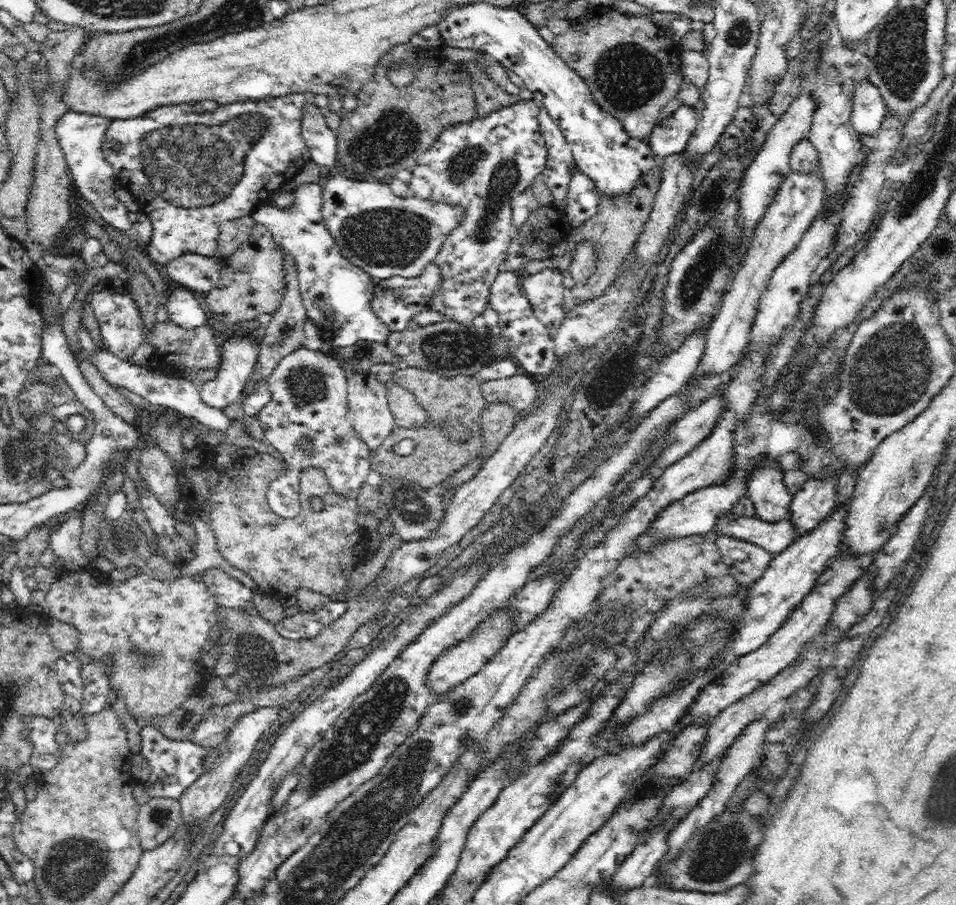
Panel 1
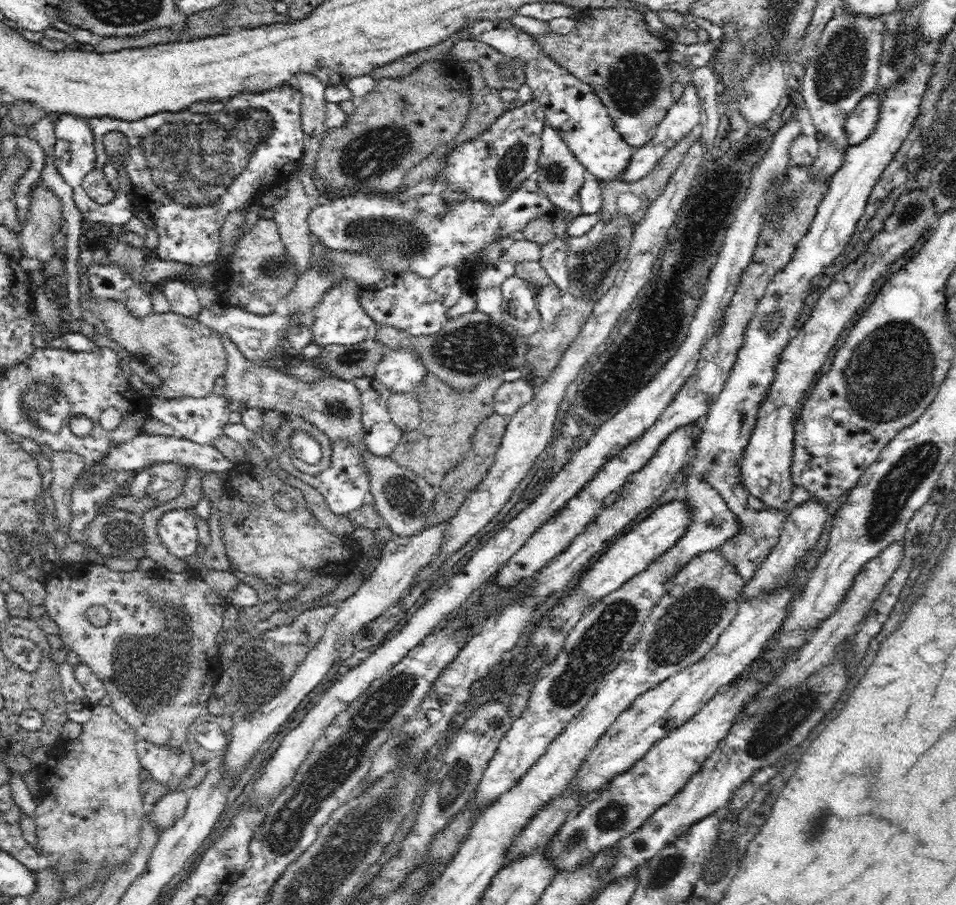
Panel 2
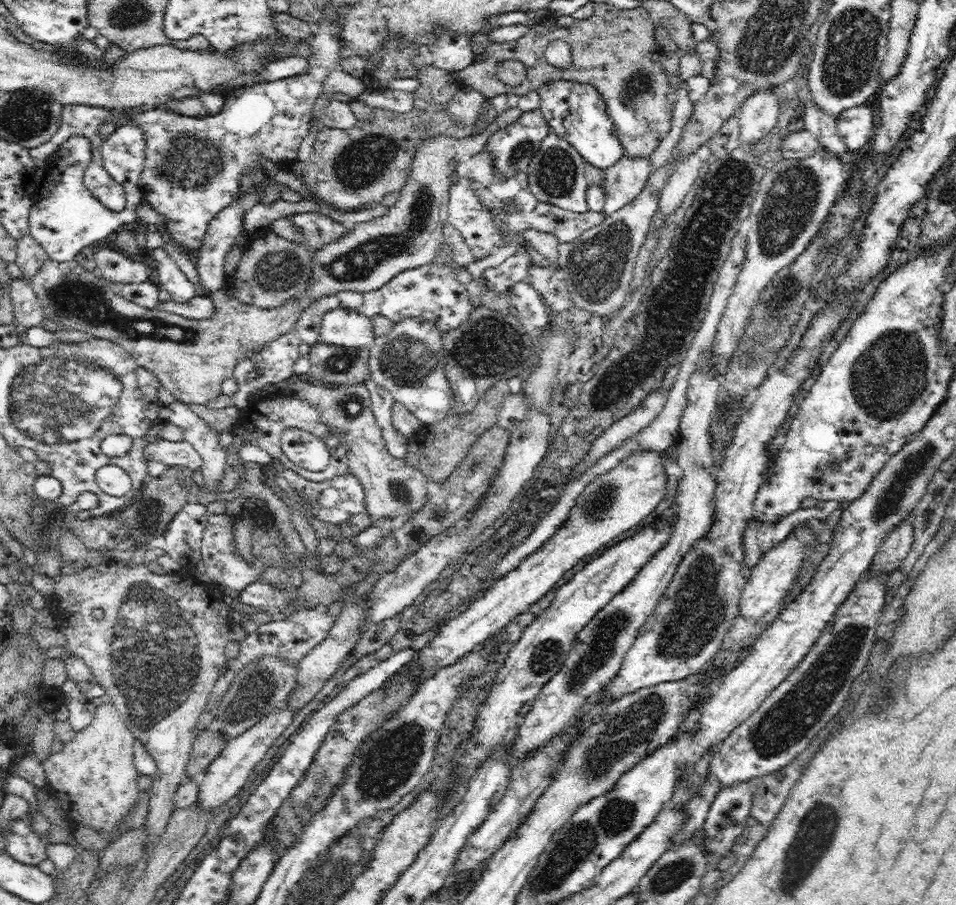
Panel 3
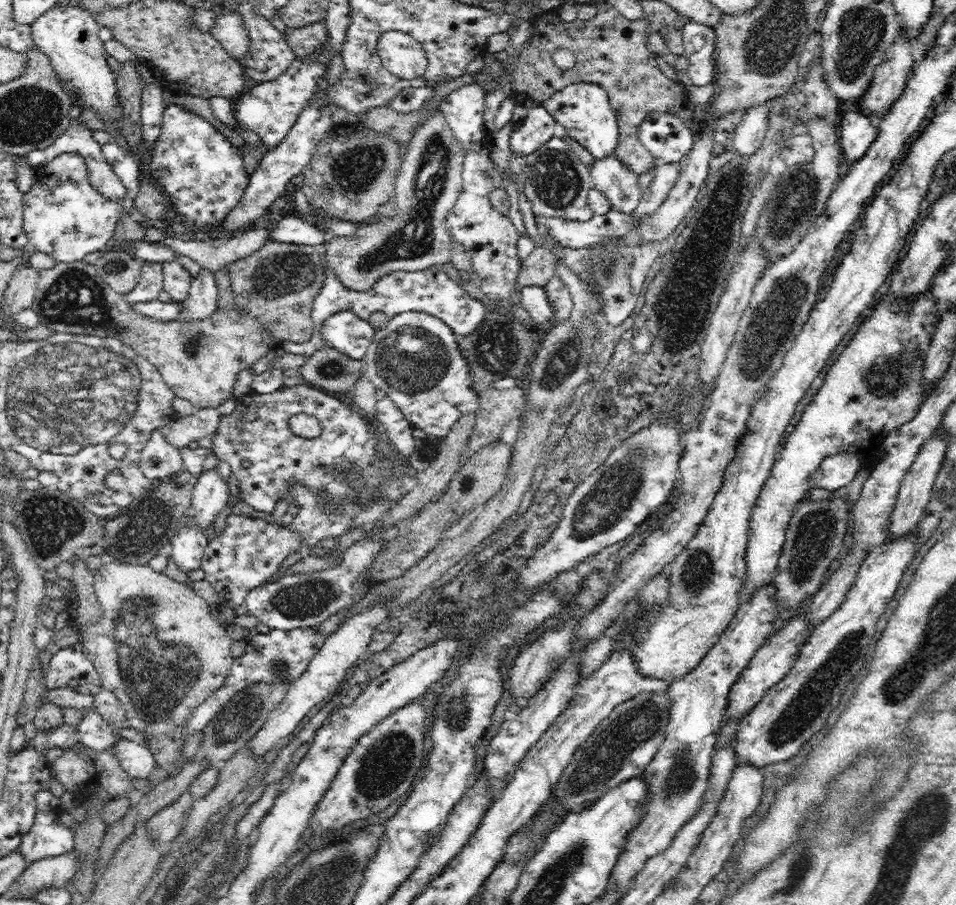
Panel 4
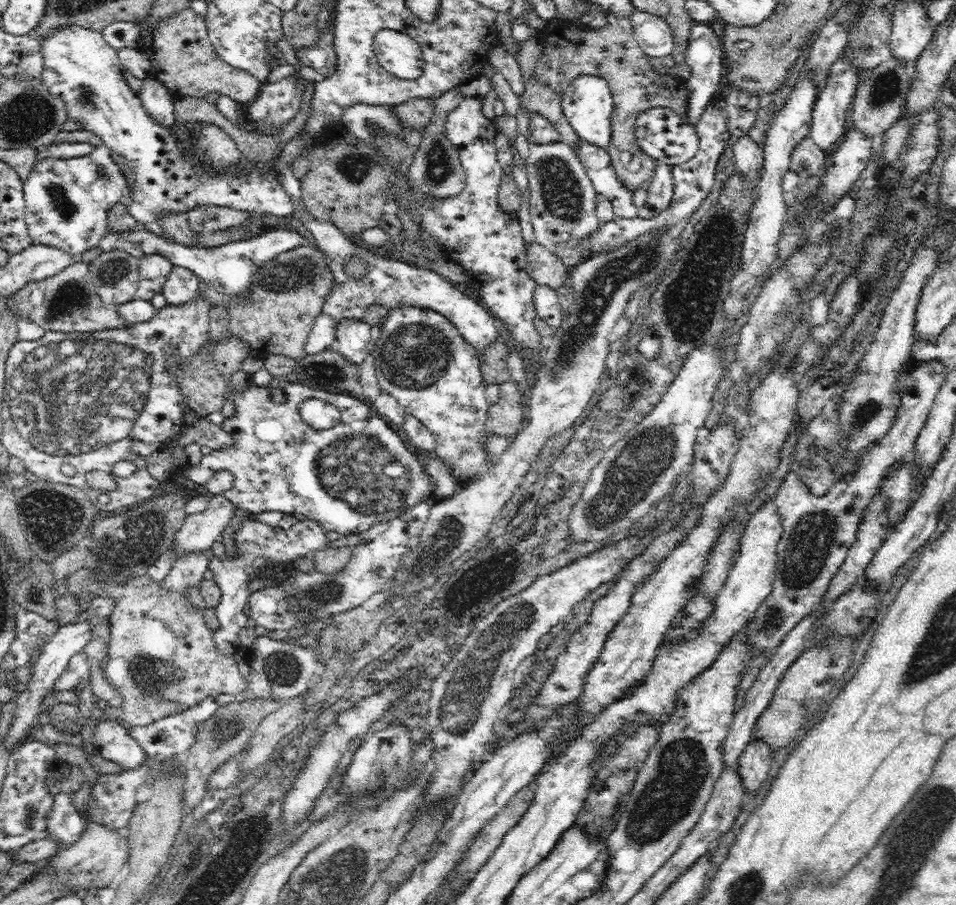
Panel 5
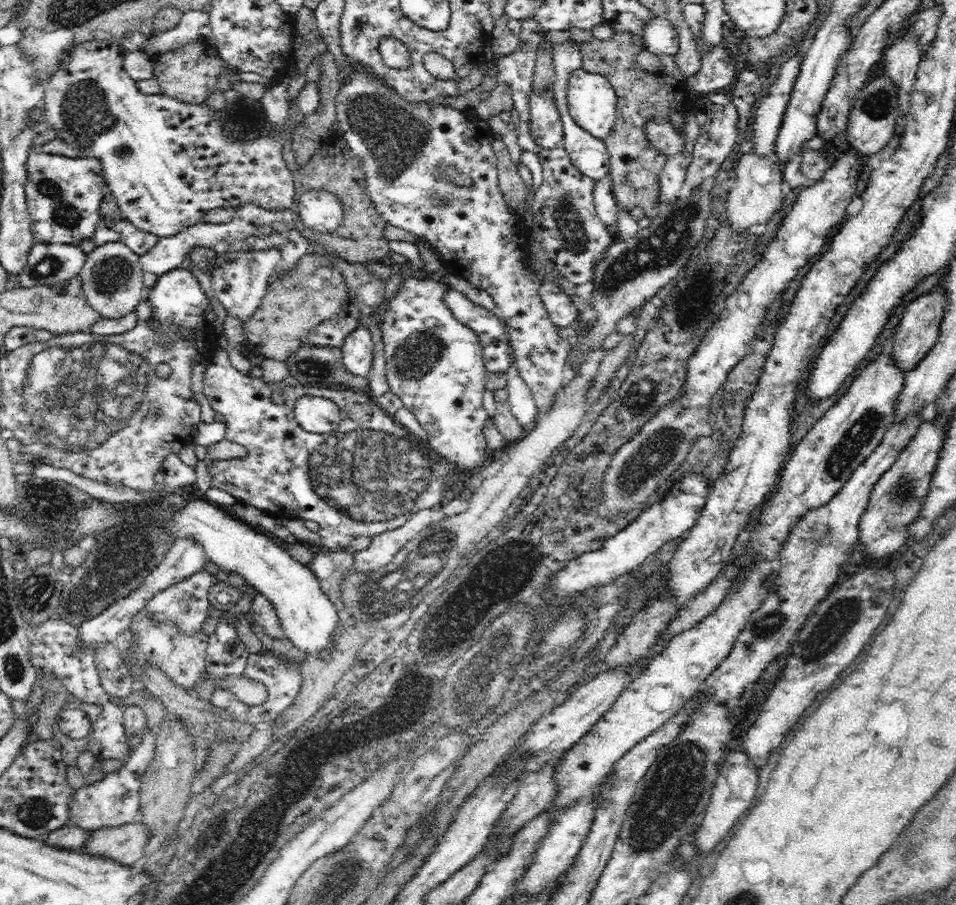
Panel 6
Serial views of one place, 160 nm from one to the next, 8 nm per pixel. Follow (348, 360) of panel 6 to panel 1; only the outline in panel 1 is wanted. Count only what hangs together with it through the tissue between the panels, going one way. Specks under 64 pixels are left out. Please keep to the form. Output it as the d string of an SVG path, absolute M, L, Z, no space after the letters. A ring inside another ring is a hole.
M303 183L294 188L294 202L288 208L273 203L258 206L251 214L256 223L264 225L286 254L294 257L298 281L307 316L313 320L324 340L336 348L352 346L359 340L386 345L390 329L372 310L375 280L353 265L341 253L321 217L322 184Z

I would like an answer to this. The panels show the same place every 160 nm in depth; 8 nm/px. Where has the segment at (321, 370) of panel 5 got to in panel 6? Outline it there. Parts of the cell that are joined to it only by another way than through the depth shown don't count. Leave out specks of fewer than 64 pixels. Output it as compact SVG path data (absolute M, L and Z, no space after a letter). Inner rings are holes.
M302 345L287 358L289 375L300 385L328 389L352 389L369 395L368 377L356 376L343 365L343 352L334 346Z

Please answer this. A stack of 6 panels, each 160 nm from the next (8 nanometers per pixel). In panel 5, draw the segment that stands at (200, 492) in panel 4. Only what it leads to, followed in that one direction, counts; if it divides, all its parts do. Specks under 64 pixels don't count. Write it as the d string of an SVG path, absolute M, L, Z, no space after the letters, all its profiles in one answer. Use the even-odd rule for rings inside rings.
M209 492L202 496L207 497L210 505L207 510L198 515L189 515L181 530L176 534L176 546L174 546L174 556L176 559L182 558L189 553L203 553L204 550L212 549L214 542L220 540L222 531L228 526L228 522L235 516L238 506L227 500L223 495L213 496Z

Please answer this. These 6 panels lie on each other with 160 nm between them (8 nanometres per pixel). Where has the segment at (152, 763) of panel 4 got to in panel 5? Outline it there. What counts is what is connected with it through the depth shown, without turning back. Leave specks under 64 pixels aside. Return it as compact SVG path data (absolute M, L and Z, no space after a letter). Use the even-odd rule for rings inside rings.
M118 719L98 720L93 730L92 744L96 753L104 759L116 762L123 769L137 767L149 760L142 745Z

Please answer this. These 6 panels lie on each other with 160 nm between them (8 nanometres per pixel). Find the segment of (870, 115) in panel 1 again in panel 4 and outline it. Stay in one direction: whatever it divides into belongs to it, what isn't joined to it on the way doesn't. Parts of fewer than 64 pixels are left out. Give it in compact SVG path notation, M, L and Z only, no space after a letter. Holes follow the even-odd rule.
M847 107L839 117L839 142L844 160L856 162L876 141L878 136L876 120L858 108Z

